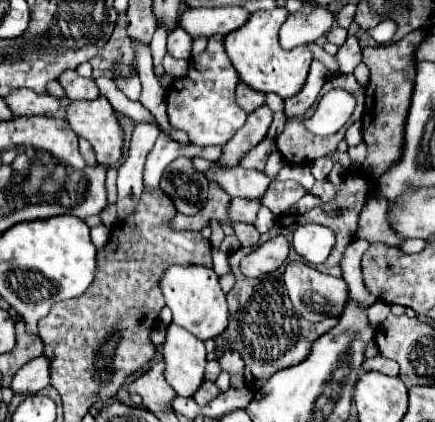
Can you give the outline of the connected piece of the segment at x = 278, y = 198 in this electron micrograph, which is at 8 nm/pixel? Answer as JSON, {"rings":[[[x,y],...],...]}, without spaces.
{"rings":[[[272,181],[268,193],[262,197],[262,205],[266,205],[274,215],[286,215],[290,207],[306,195],[306,189],[296,181]]]}

